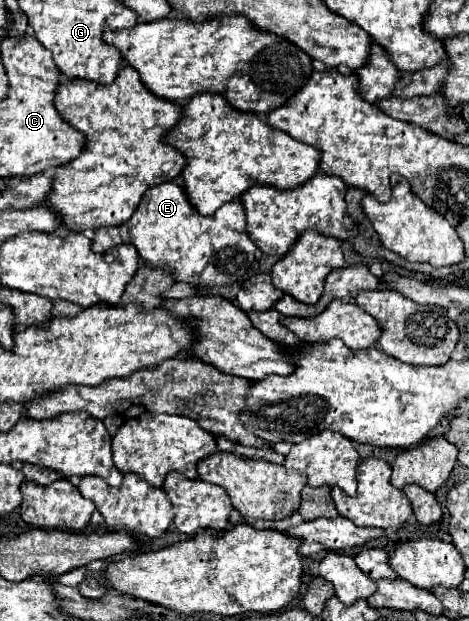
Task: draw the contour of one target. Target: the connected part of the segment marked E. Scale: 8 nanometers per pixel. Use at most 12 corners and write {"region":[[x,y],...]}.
{"region":[[158,184],[94,252],[132,242],[150,266],[200,288],[240,280],[256,258],[246,210],[202,216]]}

